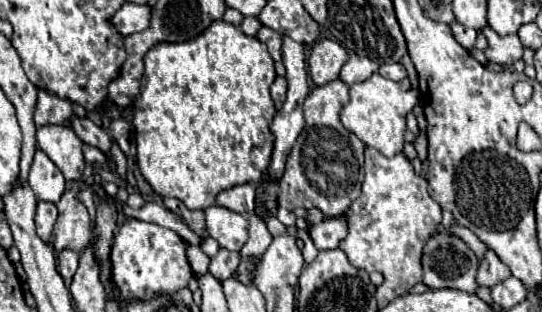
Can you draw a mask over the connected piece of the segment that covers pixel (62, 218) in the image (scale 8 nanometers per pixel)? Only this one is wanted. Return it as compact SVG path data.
M67 190L57 202L57 210L59 210L59 218L53 226L53 236L49 242L57 252L65 248L81 252L93 236L91 218L85 204L79 200L77 192Z

